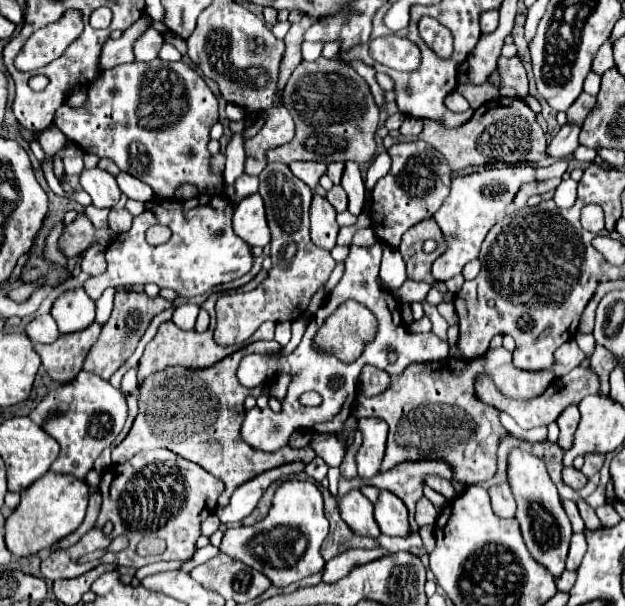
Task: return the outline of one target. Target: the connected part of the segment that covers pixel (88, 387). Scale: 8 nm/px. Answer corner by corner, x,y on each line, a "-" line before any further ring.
80,371
74,381
52,389
30,413
30,419
60,445
60,455
52,463
50,471
84,479
102,449
106,449
122,431
126,421
126,397
102,377

